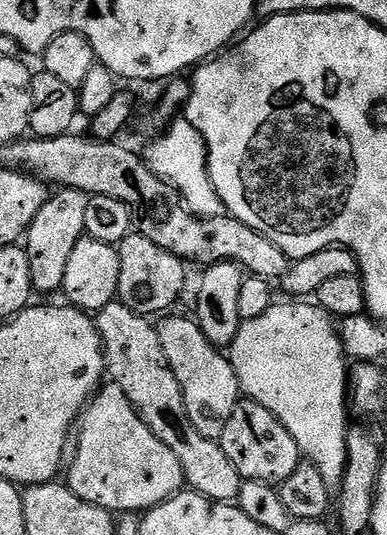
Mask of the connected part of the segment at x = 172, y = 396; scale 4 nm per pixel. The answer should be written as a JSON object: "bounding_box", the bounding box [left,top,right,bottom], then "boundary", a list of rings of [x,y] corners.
{"bounding_box":[96,301,242,503],"boundary":[[[117,301],[97,312],[96,322],[106,353],[109,382],[124,389],[124,397],[132,401],[140,421],[144,421],[144,425],[148,425],[148,429],[152,429],[152,433],[156,433],[156,437],[176,453],[185,486],[217,503],[234,503],[242,491],[242,475],[236,465],[228,461],[228,453],[224,453],[219,440],[196,433],[196,425],[192,425],[184,409],[180,381],[176,381],[176,373],[172,373],[168,357],[164,357],[164,345],[160,345],[157,326],[147,316],[137,315]]]}

